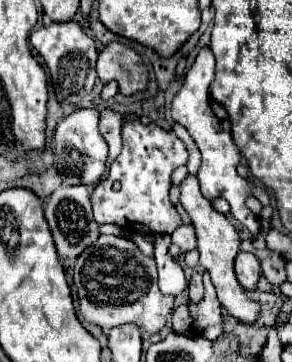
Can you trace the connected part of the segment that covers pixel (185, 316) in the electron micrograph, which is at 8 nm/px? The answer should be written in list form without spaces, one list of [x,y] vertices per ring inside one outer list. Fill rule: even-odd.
[[[207,272],[203,274],[203,284],[205,284],[205,298],[199,304],[185,302],[173,312],[173,330],[185,336],[199,334],[207,326],[217,326],[223,324],[223,314],[221,314],[221,302],[217,298],[215,286],[211,284]]]

